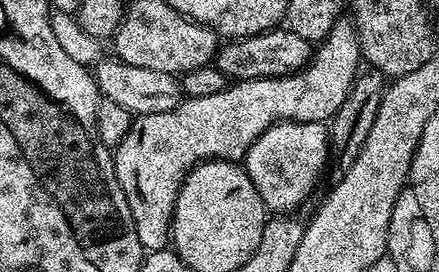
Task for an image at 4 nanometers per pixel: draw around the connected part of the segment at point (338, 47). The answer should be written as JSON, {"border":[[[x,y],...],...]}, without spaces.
{"border":[[[341,17],[336,20],[334,29],[325,37],[324,42],[313,50],[312,58],[308,60],[308,64],[300,71],[295,71],[293,75],[283,75],[282,77],[274,77],[273,79],[241,79],[239,81],[232,81],[229,82],[228,86],[222,89],[222,93],[214,93],[211,97],[185,98],[174,109],[166,109],[166,113],[150,113],[149,115],[135,116],[130,125],[130,129],[126,133],[126,137],[122,137],[120,144],[114,148],[114,158],[116,160],[118,185],[122,185],[122,193],[126,193],[126,205],[130,205],[130,217],[134,217],[134,229],[138,229],[138,241],[142,241],[145,252],[162,251],[169,246],[172,233],[172,214],[174,213],[176,198],[180,192],[182,181],[192,168],[198,166],[199,163],[206,162],[207,159],[227,159],[229,161],[243,160],[244,155],[250,149],[250,145],[254,145],[254,141],[258,137],[262,137],[262,133],[266,133],[266,129],[270,129],[276,123],[327,124],[338,113],[342,101],[346,101],[346,97],[352,88],[352,83],[356,80],[356,76],[361,70],[361,67],[362,56],[360,53],[360,38],[356,32],[355,22],[353,22],[351,18]]]}

